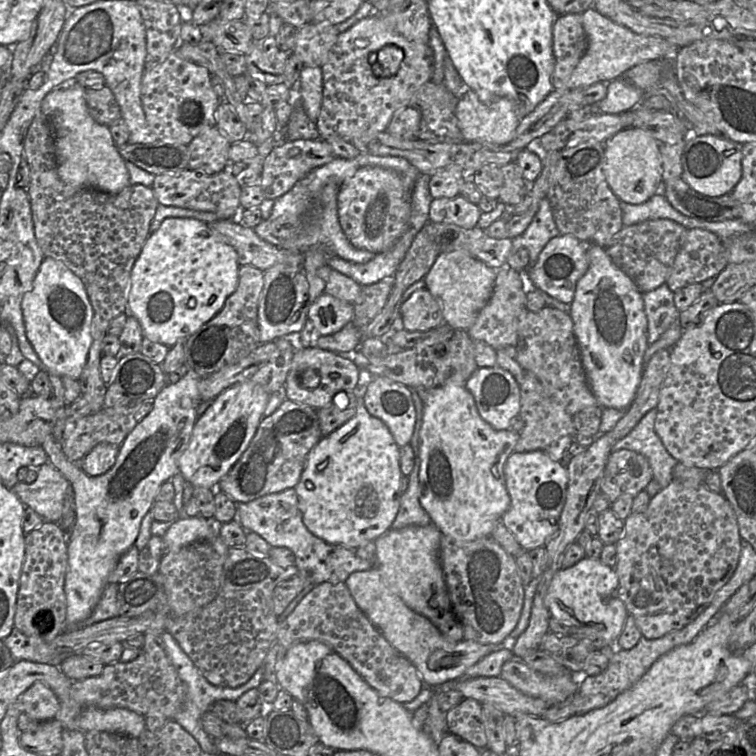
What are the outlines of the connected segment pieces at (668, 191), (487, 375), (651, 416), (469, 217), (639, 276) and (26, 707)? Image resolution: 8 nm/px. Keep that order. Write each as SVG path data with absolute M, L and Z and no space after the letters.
M681 177L664 182L664 196L687 217L706 222L738 219L740 206L732 193L708 197L694 191Z
M478 367L465 386L474 398L480 417L495 430L508 430L520 414L520 385L507 370Z
M656 408L650 410L624 438L617 441L612 451L632 450L645 456L651 466L653 479L644 489L651 498L673 480L673 469L678 461L672 457L655 431Z
M462 196L432 199L429 207L429 222L455 224L465 229L476 227L482 214L479 206Z
M669 219L647 220L624 226L605 248L614 264L627 274L642 293L652 291L666 282L675 257L685 242L687 229Z
M35 682L20 696L21 712L38 722L55 719L59 700L44 683Z

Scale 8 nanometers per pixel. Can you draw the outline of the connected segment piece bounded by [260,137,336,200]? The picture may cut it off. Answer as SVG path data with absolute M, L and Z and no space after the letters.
M321 139L287 141L277 146L265 157L260 185L265 197L275 200L286 194L295 184L314 169L331 162L336 155L329 142Z

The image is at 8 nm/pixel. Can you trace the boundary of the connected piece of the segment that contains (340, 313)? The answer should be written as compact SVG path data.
M323 292L308 311L308 319L312 321L316 336L337 333L352 321L354 305Z

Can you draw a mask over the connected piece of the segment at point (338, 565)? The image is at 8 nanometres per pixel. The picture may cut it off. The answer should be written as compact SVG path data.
M295 488L268 494L250 502L237 503L237 520L247 532L255 532L272 547L285 547L291 550L295 556L295 566L299 571L298 575L306 582L306 587L277 617L278 623L288 617L315 585L324 582L345 582L351 573L375 567L375 558L373 560L361 559L355 554L354 550L339 544L327 543L313 535L302 521Z

